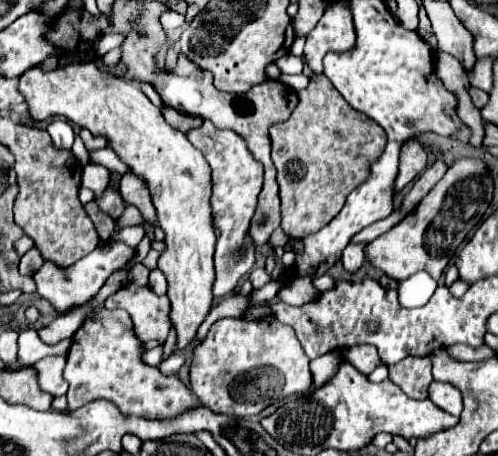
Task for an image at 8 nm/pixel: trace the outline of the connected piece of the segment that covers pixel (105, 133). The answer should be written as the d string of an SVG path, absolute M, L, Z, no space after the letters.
M91 61L71 63L47 73L31 67L21 75L19 91L25 93L33 119L43 121L59 115L89 129L93 135L105 137L119 159L133 173L145 177L157 209L159 227L165 231L167 249L159 257L159 269L169 283L171 323L177 329L177 347L185 347L195 337L213 301L213 249L217 237L213 233L209 205L211 169L203 153L187 141L185 133L165 121L163 113L147 99L139 85L101 71Z

